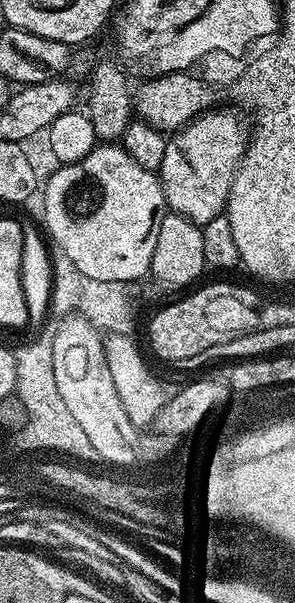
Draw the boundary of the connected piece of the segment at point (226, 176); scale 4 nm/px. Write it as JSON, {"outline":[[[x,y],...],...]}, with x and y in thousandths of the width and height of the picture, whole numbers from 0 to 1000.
{"outline":[[[732,179],[695,181],[569,227],[563,259],[536,282],[559,342],[681,376],[769,348],[793,290],[847,226],[844,209],[827,209],[824,197],[793,182]]]}

